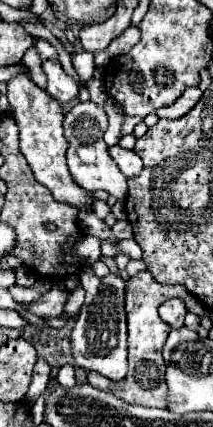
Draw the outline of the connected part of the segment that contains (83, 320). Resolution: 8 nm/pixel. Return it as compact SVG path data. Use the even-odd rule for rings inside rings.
M81 272L79 280L87 292L81 312L71 332L71 350L75 364L87 372L99 372L101 376L119 382L127 376L127 322L125 322L125 280L117 274L97 278L91 272Z

